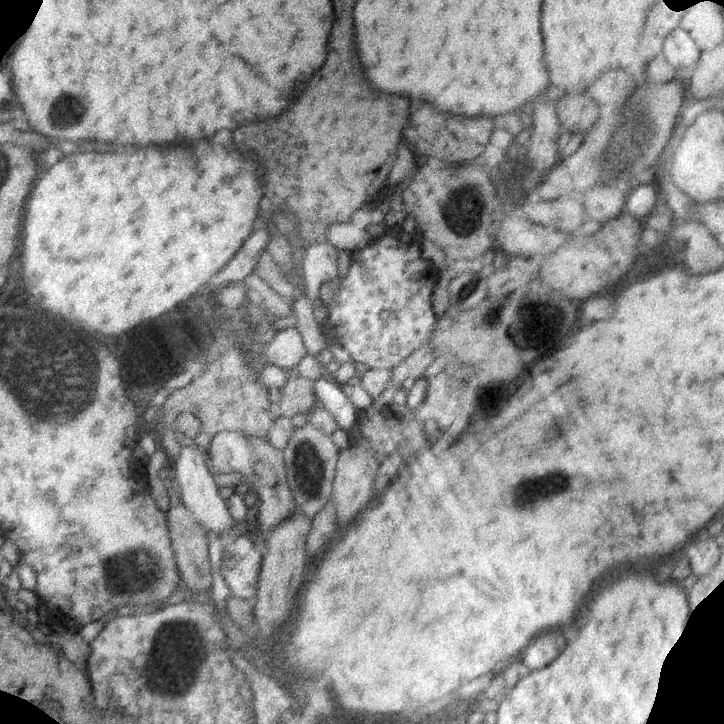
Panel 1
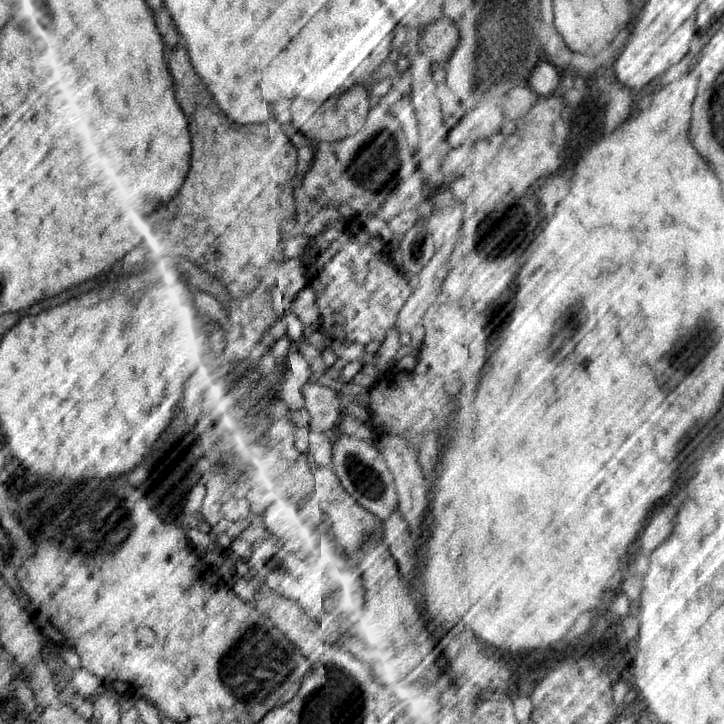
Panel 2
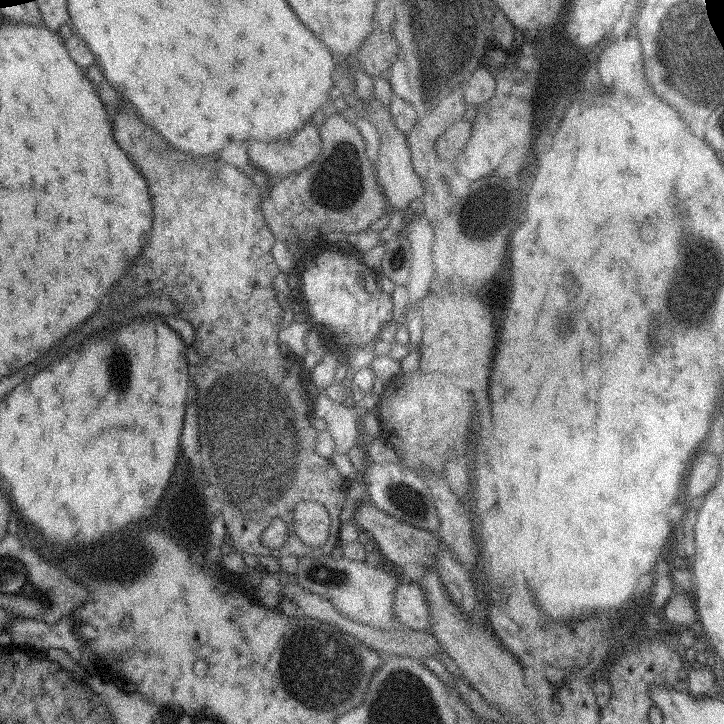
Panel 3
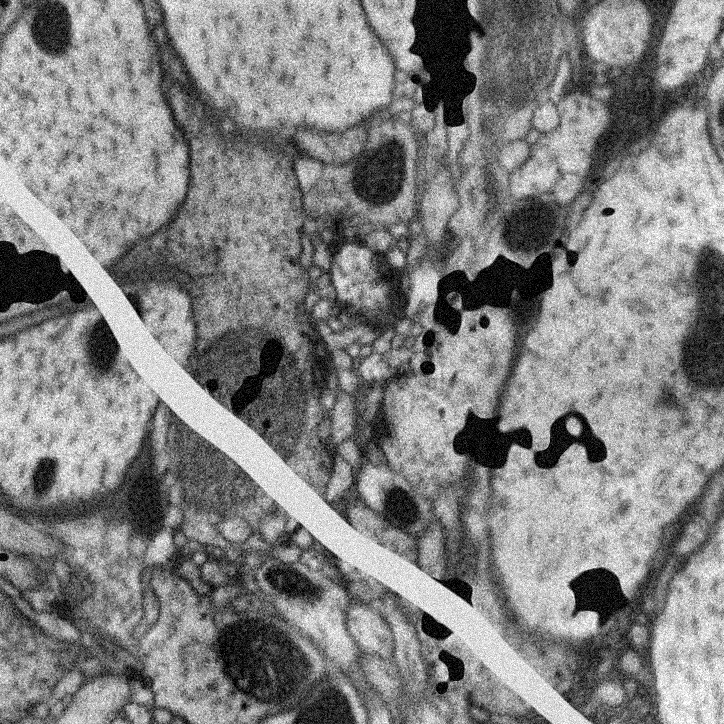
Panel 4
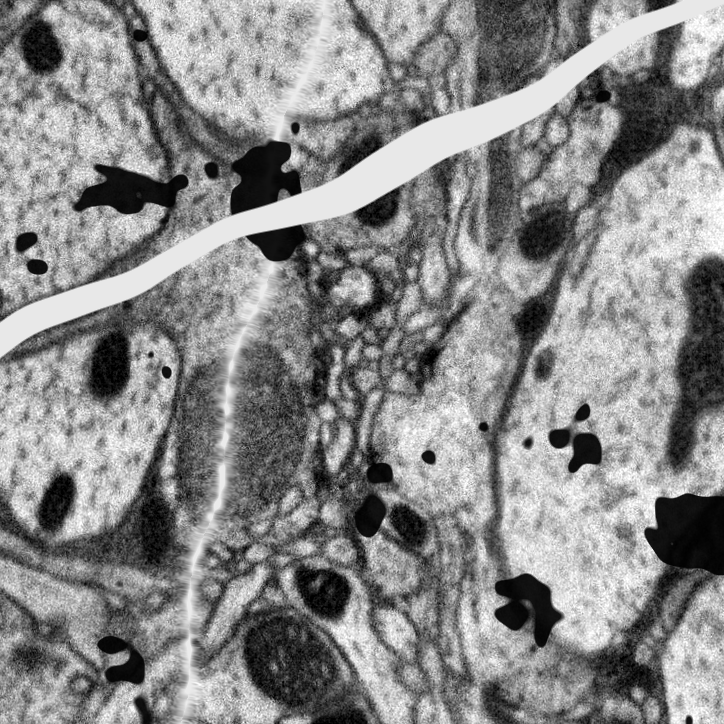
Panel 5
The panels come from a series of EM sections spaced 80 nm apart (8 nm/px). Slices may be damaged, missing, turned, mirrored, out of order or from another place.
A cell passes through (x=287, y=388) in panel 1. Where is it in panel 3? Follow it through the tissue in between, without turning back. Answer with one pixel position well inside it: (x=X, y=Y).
(x=343, y=423)

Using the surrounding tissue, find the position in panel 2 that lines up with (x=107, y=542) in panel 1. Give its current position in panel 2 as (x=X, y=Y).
(x=217, y=651)

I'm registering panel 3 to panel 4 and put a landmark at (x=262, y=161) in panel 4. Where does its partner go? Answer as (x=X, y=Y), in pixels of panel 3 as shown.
(x=219, y=193)

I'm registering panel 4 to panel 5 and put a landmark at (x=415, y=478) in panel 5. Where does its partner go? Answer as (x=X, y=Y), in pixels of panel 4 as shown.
(x=421, y=467)

